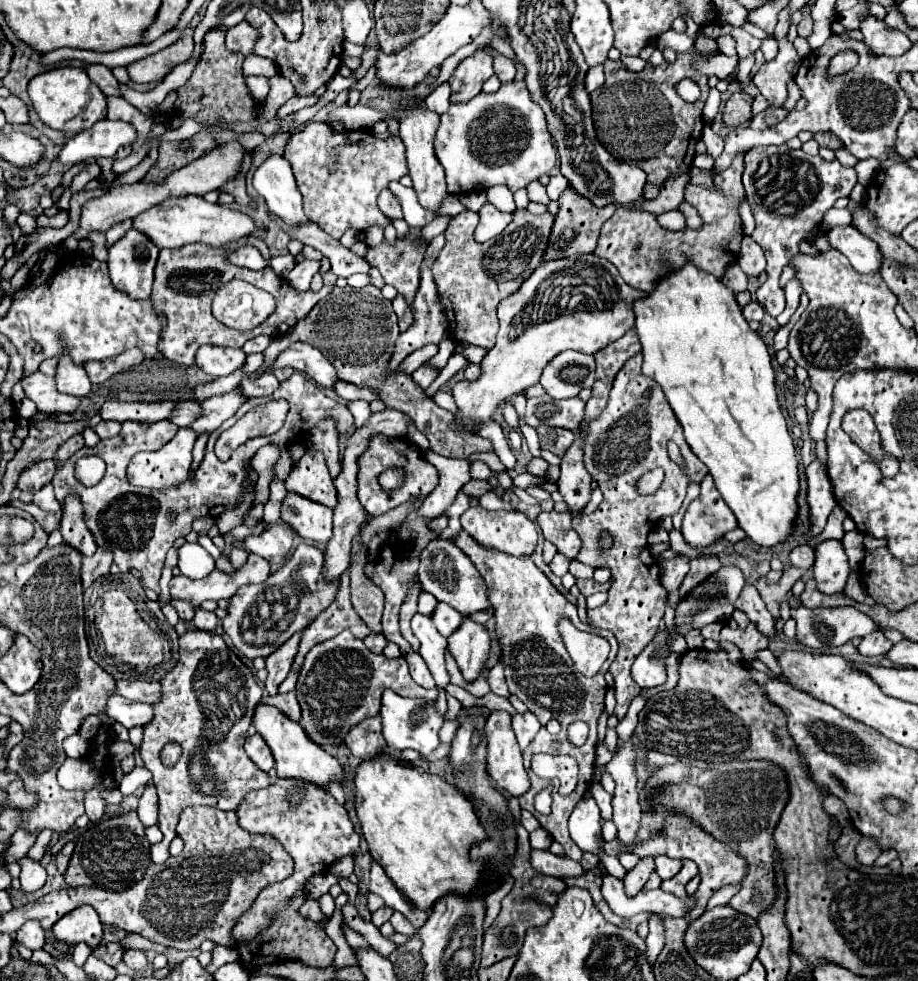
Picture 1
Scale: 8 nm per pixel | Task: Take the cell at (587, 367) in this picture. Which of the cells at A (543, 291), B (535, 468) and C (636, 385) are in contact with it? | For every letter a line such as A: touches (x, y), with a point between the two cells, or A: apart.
A: touches (561, 353)
B: apart
C: apart

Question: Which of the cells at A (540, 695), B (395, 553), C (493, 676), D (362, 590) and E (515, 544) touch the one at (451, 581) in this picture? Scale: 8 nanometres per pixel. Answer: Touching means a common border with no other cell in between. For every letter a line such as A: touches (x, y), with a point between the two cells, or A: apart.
A: touches (477, 570)
B: touches (424, 550)
C: apart
D: apart
E: apart

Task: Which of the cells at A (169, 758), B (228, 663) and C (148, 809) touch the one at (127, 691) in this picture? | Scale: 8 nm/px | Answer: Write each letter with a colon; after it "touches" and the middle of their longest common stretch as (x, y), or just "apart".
A: apart
B: touches (161, 694)
C: apart

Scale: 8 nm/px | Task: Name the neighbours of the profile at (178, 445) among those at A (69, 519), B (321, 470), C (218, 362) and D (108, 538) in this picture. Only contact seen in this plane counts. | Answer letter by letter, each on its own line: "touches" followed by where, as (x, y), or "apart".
A: apart
B: apart
C: apart
D: touches (149, 452)

